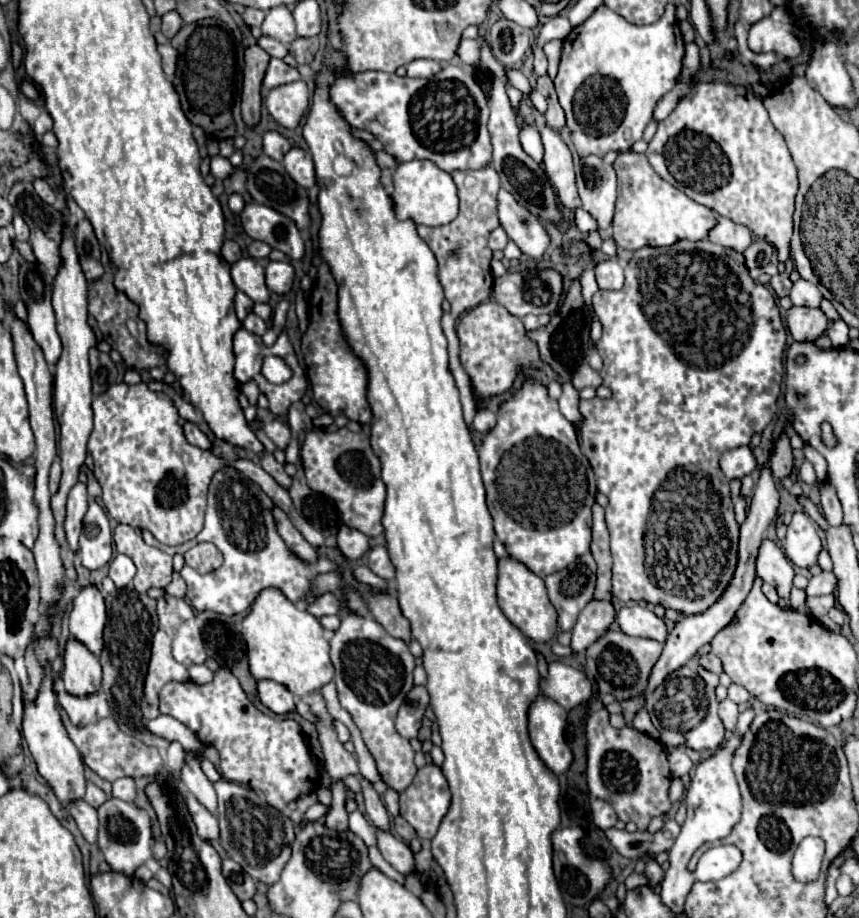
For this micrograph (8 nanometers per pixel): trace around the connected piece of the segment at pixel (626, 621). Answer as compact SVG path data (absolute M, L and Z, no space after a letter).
M624 606L618 610L616 620L622 628L624 634L628 636L640 636L640 638L650 638L660 644L666 642L668 628L662 618L658 618L652 610L642 608L642 606Z

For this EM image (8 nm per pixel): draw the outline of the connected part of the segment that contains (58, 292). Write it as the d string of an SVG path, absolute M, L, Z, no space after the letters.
M68 228L62 242L62 270L58 272L54 280L54 294L52 294L52 306L56 314L58 334L62 340L62 356L56 362L54 370L54 412L56 420L60 424L60 460L62 460L62 482L58 488L58 494L52 496L52 512L56 516L56 538L62 546L62 560L66 568L66 580L76 580L74 570L74 554L68 548L68 542L64 538L64 504L70 488L78 482L80 466L86 458L86 446L92 432L92 380L90 380L90 364L88 364L88 352L92 346L96 346L96 336L88 324L88 304L86 304L86 278L82 274L82 268L78 264L78 256L74 250L74 238L72 230Z

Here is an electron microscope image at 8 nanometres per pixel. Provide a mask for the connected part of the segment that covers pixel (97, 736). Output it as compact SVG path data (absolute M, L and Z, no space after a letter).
M58 706L58 710L60 710L62 724L66 726L70 740L76 744L76 748L82 754L84 764L92 772L96 772L100 778L104 778L108 782L114 782L114 780L124 778L124 776L132 776L132 778L138 778L138 776L154 776L164 766L156 748L146 746L144 742L136 740L134 736L128 736L128 734L120 732L118 724L114 722L112 716L98 718L94 724L86 724L86 726L78 728L78 726L70 724L70 718L66 716L66 712L62 712L62 706Z

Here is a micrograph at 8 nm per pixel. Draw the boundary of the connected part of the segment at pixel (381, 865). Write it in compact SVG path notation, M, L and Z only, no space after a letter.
M368 848L368 852L370 852L370 862L378 868L378 870L382 870L388 878L394 878L394 880L398 880L400 884L404 884L404 874L400 874L398 870L394 870L384 858L382 858L382 854L380 854L380 850L378 848Z

